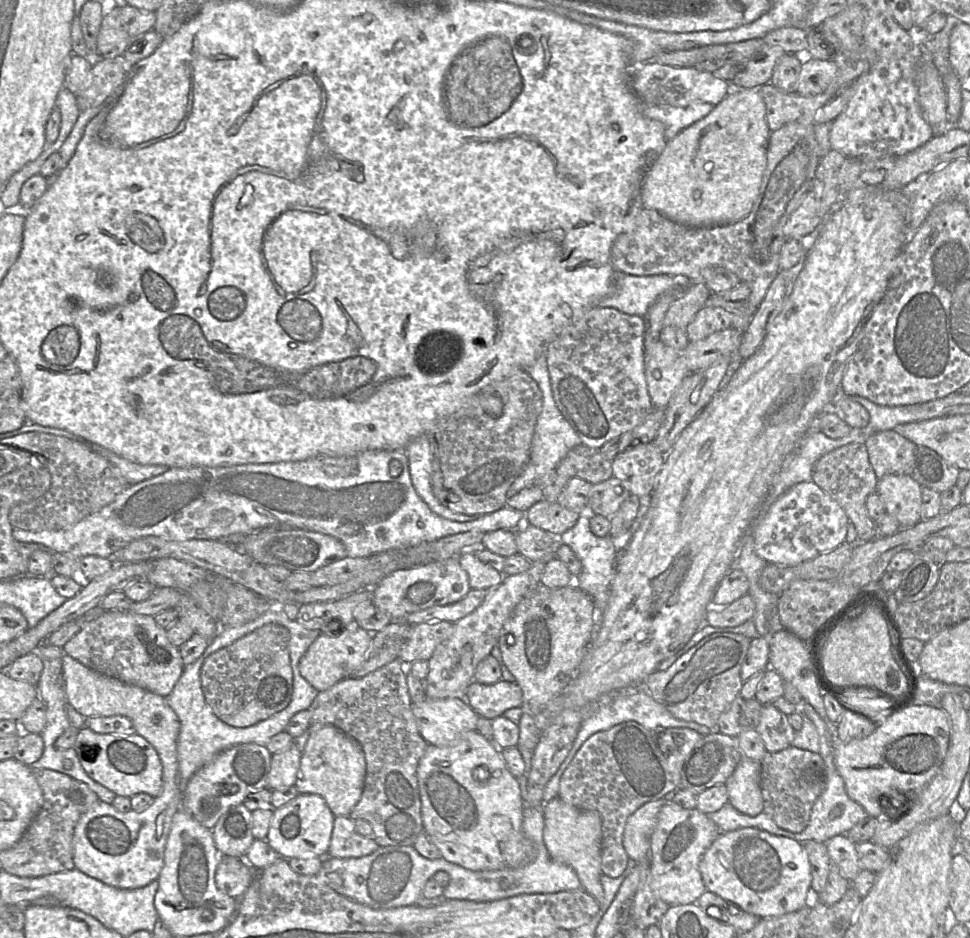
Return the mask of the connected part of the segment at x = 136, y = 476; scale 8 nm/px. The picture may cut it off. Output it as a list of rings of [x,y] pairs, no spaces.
[[[88,443],[86,445],[88,445],[92,451],[106,458],[115,465],[129,485],[134,485],[144,480],[156,477],[170,469],[163,465],[141,465],[116,455],[99,445],[92,443]]]

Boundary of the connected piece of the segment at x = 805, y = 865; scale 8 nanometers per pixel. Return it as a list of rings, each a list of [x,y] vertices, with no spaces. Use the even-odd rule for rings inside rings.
[[[758,828],[720,833],[699,863],[706,890],[761,919],[779,917],[808,904],[811,866],[803,844]]]

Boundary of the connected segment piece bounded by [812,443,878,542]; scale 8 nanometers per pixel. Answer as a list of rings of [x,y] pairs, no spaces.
[[[850,443],[823,455],[814,465],[812,482],[842,507],[849,522],[855,526],[860,542],[868,542],[878,536],[877,525],[870,518],[866,507],[866,498],[876,491],[878,478],[870,463],[865,444]]]

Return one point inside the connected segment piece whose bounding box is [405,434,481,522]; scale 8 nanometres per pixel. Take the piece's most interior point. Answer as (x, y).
(419, 451)

